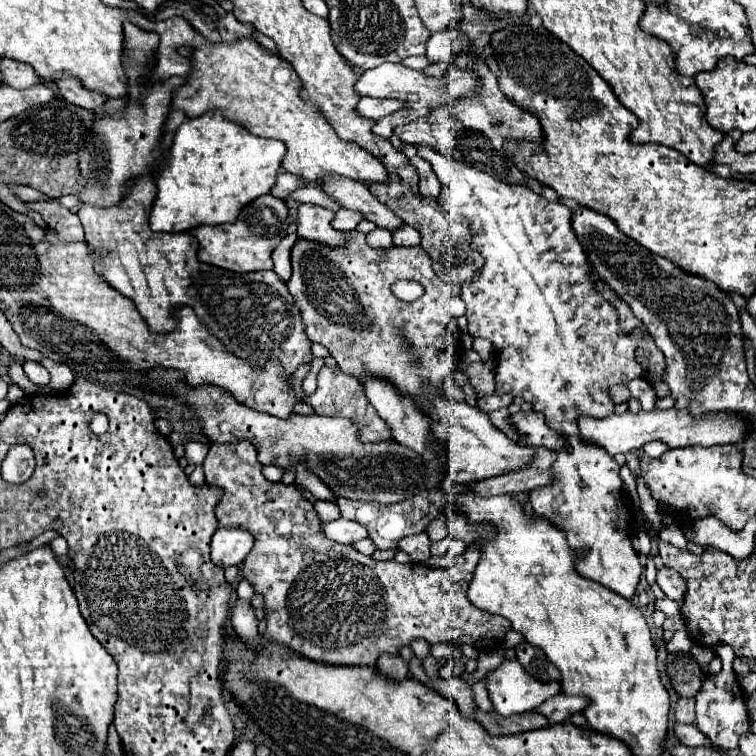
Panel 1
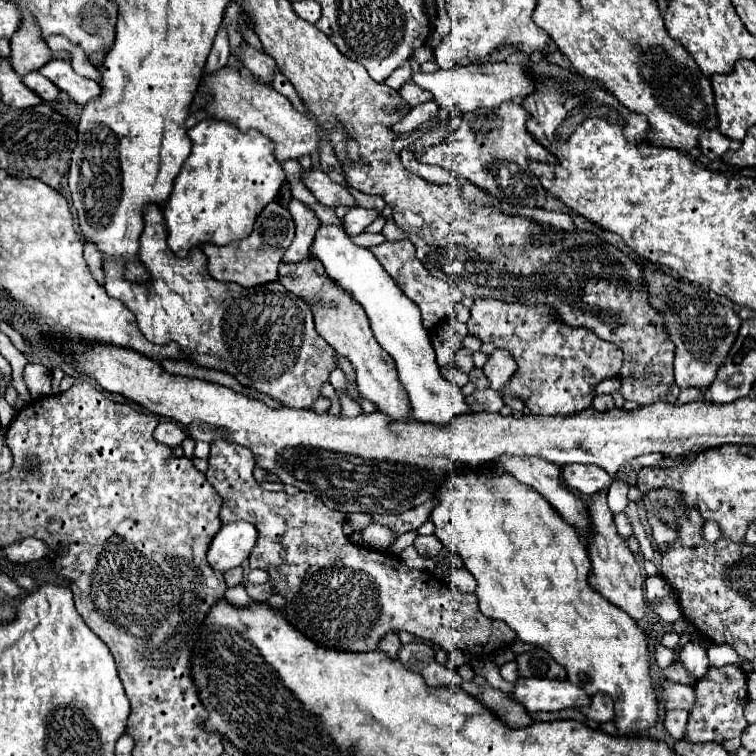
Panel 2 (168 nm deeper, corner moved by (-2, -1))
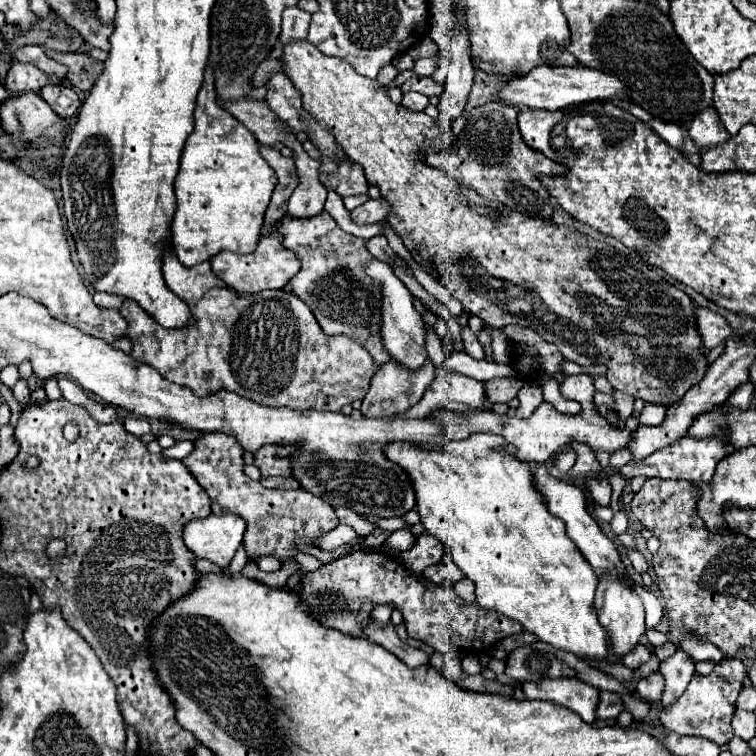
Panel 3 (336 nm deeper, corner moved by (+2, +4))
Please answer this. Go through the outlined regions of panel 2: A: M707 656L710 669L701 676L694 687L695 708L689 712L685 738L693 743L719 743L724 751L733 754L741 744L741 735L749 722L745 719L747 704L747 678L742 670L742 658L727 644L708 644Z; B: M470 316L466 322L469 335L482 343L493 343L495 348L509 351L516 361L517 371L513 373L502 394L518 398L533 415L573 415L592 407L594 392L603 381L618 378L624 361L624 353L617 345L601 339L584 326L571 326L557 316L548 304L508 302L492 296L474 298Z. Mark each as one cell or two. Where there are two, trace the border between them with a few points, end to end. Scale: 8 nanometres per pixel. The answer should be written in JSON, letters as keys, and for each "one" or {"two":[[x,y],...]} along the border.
{"A":{"two":[[710,667],[731,663],[741,668]]},"B":"one"}

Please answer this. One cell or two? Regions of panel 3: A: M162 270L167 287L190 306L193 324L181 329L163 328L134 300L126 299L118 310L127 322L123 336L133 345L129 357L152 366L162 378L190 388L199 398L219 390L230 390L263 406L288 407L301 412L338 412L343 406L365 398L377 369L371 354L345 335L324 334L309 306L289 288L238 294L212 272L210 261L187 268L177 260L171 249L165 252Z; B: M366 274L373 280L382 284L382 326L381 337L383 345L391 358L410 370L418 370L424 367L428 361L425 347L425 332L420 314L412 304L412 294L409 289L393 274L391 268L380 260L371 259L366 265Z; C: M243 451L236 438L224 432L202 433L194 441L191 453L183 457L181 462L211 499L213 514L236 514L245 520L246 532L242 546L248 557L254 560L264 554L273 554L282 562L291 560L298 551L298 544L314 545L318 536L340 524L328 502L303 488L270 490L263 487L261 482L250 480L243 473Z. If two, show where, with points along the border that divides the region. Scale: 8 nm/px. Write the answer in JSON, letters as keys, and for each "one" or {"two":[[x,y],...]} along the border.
{"A":"one","B":"one","C":"one"}

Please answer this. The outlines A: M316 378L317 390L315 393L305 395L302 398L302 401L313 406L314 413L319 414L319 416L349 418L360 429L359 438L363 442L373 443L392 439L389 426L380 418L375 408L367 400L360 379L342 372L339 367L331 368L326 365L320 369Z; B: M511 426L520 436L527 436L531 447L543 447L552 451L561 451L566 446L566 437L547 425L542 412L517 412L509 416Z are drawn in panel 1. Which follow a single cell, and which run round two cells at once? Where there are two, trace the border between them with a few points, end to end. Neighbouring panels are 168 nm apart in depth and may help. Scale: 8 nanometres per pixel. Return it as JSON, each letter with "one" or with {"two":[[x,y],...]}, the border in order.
{"A":"one","B":"one"}

